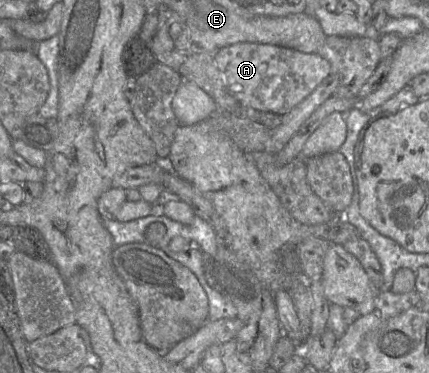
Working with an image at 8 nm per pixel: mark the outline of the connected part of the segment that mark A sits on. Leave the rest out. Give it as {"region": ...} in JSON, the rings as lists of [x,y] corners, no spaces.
{"region":[[[238,43],[219,49],[213,60],[228,92],[247,108],[284,115],[309,96],[331,74],[330,63],[317,53],[253,43]]]}

